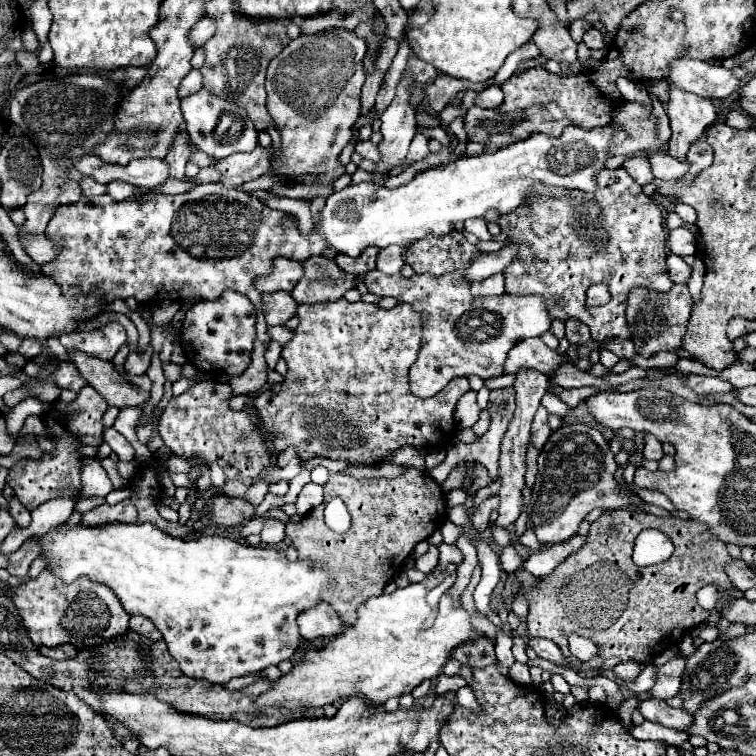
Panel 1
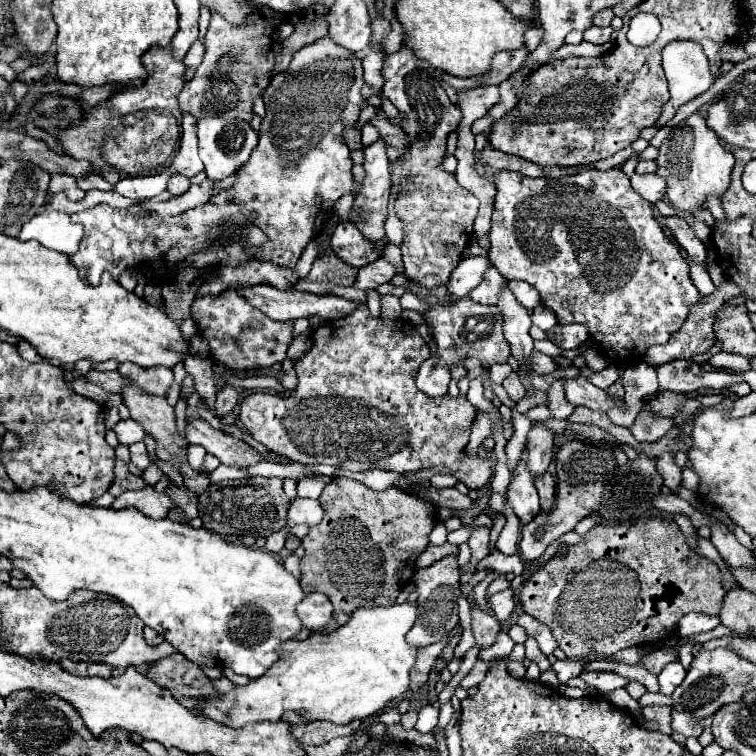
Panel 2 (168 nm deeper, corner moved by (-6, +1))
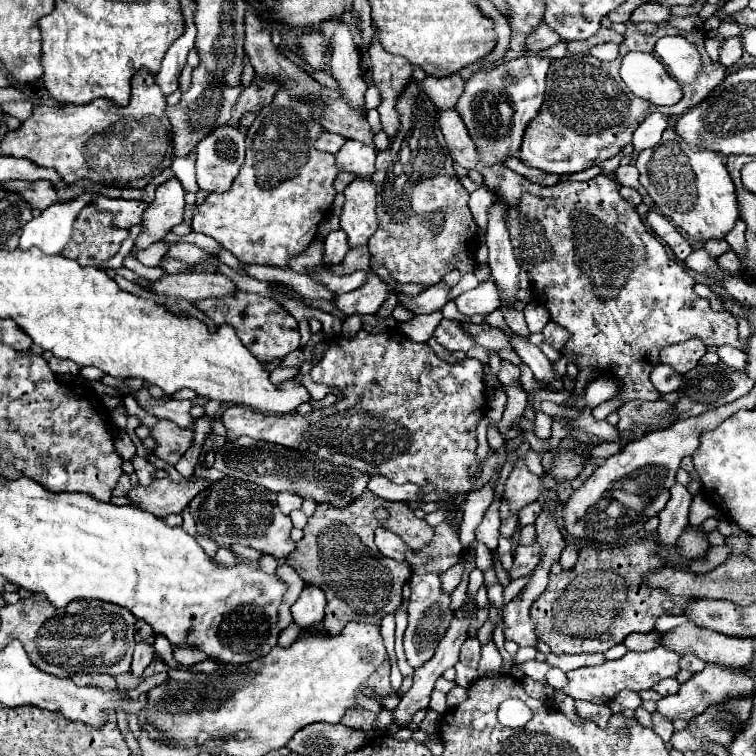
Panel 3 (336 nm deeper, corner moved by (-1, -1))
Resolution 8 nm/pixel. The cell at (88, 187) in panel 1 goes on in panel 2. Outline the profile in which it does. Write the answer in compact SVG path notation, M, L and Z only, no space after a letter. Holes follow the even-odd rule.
M52 174L52 178L50 178L48 196L54 196L56 192L66 194L70 200L82 200L86 196L86 192L76 186L76 178L64 176L64 174Z

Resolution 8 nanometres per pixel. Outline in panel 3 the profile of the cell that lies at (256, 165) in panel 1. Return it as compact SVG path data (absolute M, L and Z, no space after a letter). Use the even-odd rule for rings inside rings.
M97 196L93 198L95 206L101 210L113 210L115 214L115 226L119 228L131 228L135 224L143 222L143 212L149 208L147 202L143 200L123 200L123 198L107 198L107 196Z

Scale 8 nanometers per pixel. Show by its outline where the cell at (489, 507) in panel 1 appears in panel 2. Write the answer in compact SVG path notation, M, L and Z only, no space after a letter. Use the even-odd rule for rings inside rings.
M478 528L478 530L474 530L472 538L468 540L470 550L472 550L472 556L470 556L468 566L466 566L462 572L474 574L474 572L476 572L478 562L480 562L484 556L488 556L488 554L490 554L490 550L488 550L488 536L490 536L490 530L486 530L486 528Z

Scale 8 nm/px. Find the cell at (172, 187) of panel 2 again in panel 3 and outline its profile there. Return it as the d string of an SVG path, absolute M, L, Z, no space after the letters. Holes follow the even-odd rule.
M171 178L157 188L155 200L147 208L147 214L143 214L145 230L135 242L137 248L147 248L149 244L161 240L165 232L169 232L173 226L183 222L183 194L183 186L177 178Z

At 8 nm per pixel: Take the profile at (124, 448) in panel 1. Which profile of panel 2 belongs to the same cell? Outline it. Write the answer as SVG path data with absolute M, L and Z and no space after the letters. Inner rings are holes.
M144 442L130 444L130 454L132 454L132 462L134 462L140 470L146 470L146 468L150 466L150 458L148 458L148 452L146 452Z

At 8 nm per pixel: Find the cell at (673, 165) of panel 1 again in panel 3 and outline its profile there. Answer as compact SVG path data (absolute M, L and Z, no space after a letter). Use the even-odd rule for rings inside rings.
M635 164L619 166L619 168L615 170L615 178L617 178L617 182L623 184L623 186L631 186L631 188L637 188L637 190L641 188L641 184L639 184L639 170L637 170Z

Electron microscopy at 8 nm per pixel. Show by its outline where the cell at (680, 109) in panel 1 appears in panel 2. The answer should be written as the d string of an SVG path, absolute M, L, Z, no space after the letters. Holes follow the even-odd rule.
M692 114L680 124L680 128L670 130L668 150L660 150L656 158L656 174L666 180L664 198L680 212L692 214L694 210L706 208L706 198L722 198L730 186L730 174L734 168L734 156L728 152L718 136L708 130L704 116Z

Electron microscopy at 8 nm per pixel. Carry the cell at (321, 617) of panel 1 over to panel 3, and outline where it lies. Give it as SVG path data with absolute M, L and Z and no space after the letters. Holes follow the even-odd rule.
M305 586L299 600L291 606L293 622L299 628L311 628L325 616L325 594L317 586Z

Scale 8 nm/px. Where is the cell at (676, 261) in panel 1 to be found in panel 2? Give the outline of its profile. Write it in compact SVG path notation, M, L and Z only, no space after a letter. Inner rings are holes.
M690 264L690 274L692 274L692 280L694 280L694 286L696 286L704 296L714 292L714 284L712 284L708 272L706 272L700 264Z

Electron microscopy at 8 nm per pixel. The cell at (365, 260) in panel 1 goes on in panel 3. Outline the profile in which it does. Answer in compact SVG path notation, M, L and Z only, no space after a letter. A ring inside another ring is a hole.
M335 230L325 238L325 264L333 266L333 264L341 264L345 254L349 252L349 244L347 244L347 234L343 230Z

